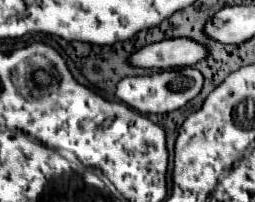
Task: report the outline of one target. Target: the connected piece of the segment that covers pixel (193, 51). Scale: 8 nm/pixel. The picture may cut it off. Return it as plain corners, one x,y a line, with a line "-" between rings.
189,37
167,39
153,43
131,55
131,63
145,69
169,69
169,67
187,67
203,61
209,55
209,49

